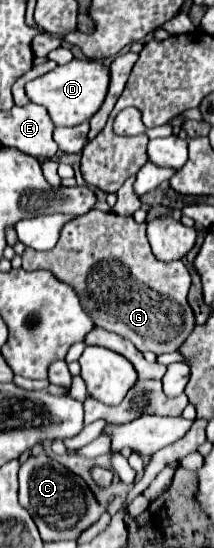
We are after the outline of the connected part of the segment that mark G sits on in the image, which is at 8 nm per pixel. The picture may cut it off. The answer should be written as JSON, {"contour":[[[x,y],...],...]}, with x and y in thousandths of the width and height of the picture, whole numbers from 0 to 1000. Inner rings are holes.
{"contour":[[[421,385],[393,396],[336,400],[299,407],[280,436],[243,458],[168,458],[150,451],[121,451],[121,458],[103,462],[103,487],[121,495],[159,491],[243,495],[280,513],[318,516],[355,531],[383,564],[421,575],[449,597],[477,597],[579,619],[607,619],[664,644],[710,641],[729,648],[757,648],[832,641],[907,604],[916,578],[869,546],[888,527],[879,491],[860,487],[850,476],[804,476],[794,484],[729,476],[729,469],[701,458],[701,443],[682,436],[682,407],[636,407],[626,396]]]}

